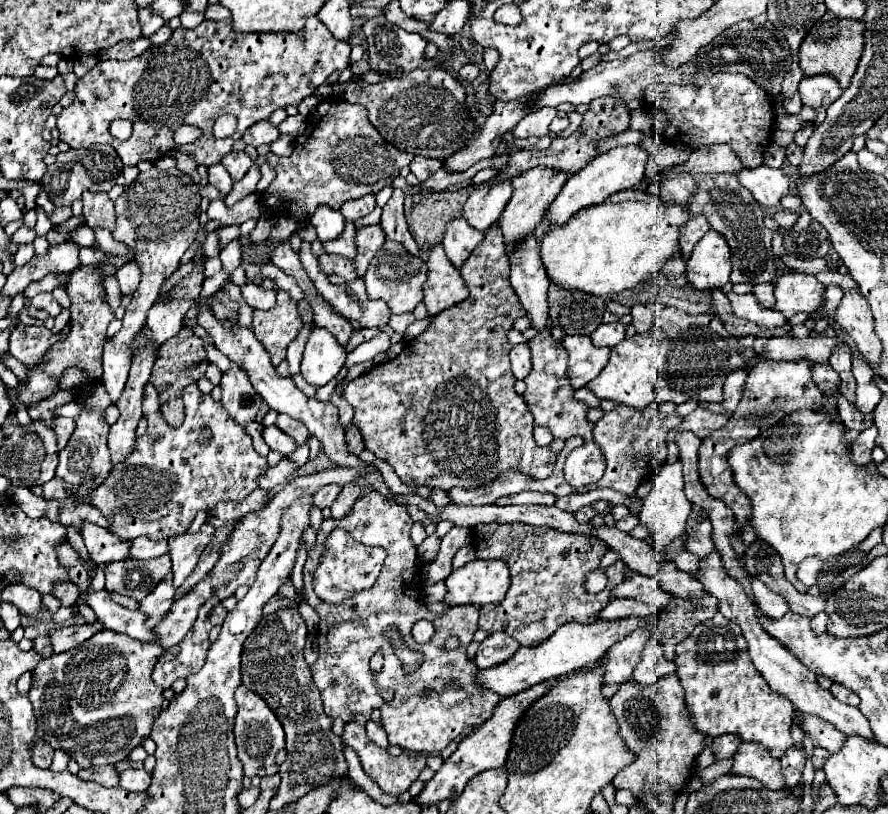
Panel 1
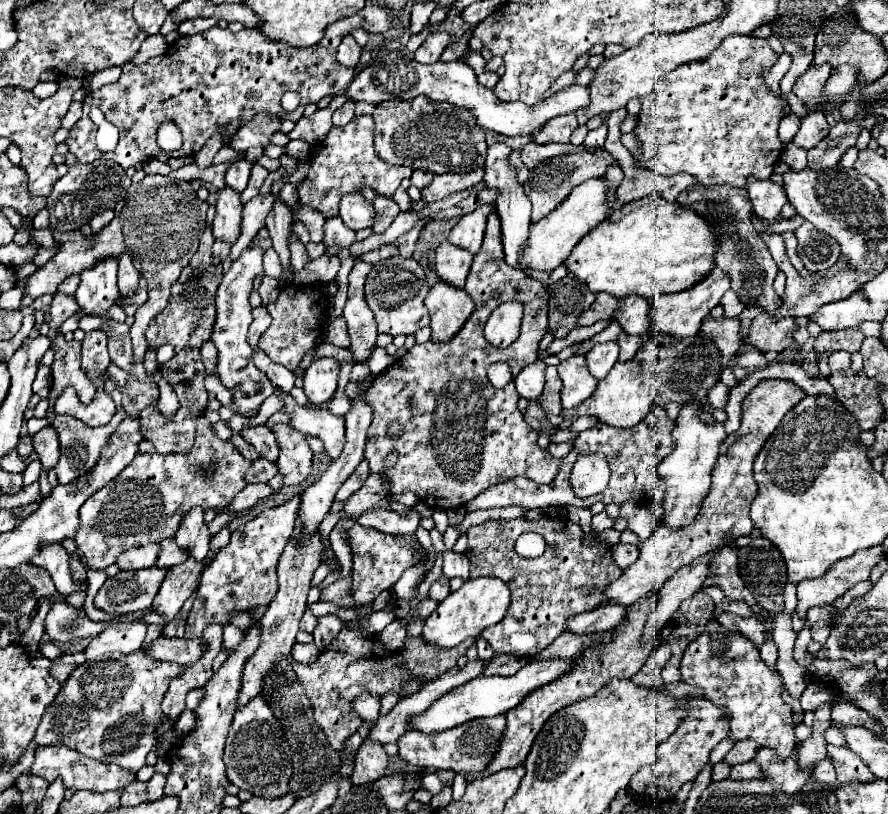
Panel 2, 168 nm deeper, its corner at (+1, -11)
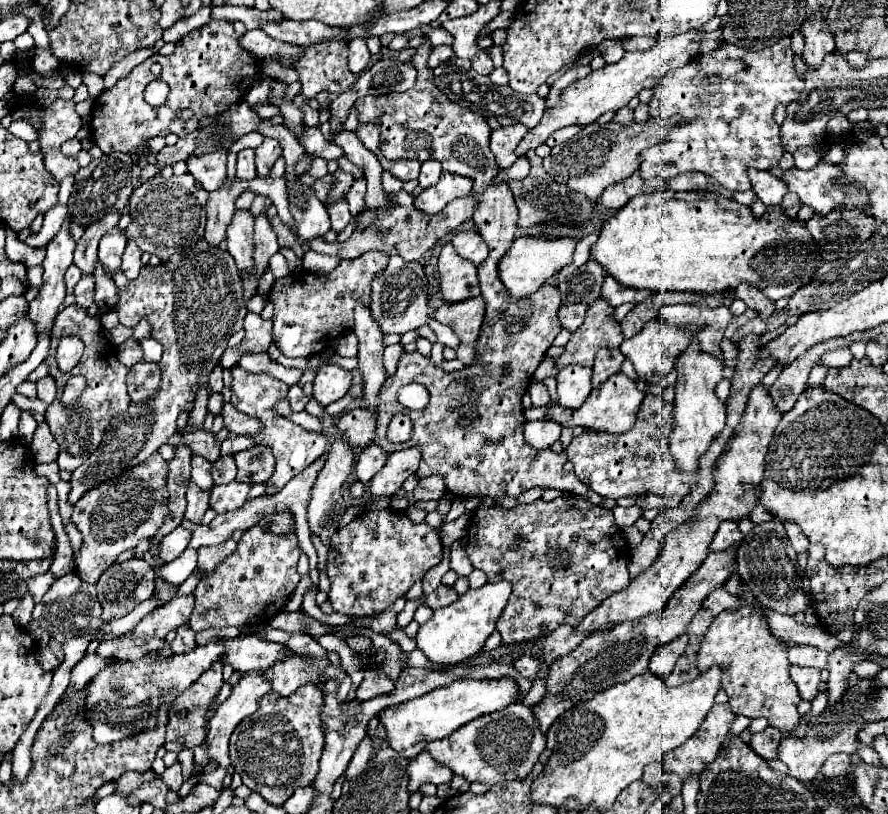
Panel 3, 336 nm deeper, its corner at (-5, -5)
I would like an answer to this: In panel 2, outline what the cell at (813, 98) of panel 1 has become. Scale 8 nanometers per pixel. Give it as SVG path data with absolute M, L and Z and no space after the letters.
M822 64L822 66L808 66L808 70L804 72L804 76L800 76L800 80L796 80L792 92L802 100L810 100L810 98L820 98L822 96L822 88L830 76L830 64Z

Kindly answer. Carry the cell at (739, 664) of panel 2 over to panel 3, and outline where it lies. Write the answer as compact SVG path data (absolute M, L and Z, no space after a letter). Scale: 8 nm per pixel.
M744 588L742 592L742 608L738 612L722 612L714 618L708 632L704 634L698 650L698 670L700 674L708 672L710 666L718 666L722 670L722 688L728 694L728 702L734 714L746 718L766 718L770 726L782 734L794 734L798 728L798 702L802 700L796 684L788 674L788 658L784 648L770 634L766 620L752 612L748 604L752 604L754 596Z

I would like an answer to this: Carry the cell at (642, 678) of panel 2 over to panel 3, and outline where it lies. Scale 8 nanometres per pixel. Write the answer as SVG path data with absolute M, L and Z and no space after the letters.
M680 636L676 640L668 642L668 644L658 646L658 650L654 652L654 656L650 658L650 672L656 674L656 676L660 676L662 680L666 680L670 676L674 664L676 664L676 658L684 652L686 642L688 642L688 638Z

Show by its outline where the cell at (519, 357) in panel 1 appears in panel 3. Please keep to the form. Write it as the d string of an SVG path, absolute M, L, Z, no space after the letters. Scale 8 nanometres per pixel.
M532 380L530 388L528 388L528 394L532 398L532 406L544 406L550 400L548 388L546 388L546 384L542 380Z

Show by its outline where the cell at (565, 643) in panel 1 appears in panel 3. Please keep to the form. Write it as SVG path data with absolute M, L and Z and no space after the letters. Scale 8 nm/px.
M510 676L484 678L484 680L456 680L450 686L440 686L440 688L430 690L424 696L390 706L384 712L380 712L378 718L388 732L390 746L398 750L398 754L404 754L406 758L414 758L416 754L424 750L424 746L430 740L446 738L460 726L468 724L470 720L482 714L504 710L506 706L518 702L520 698L522 698L520 684Z

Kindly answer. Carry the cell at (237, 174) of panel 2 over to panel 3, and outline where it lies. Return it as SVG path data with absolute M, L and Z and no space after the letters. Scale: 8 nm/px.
M246 148L238 152L238 164L236 164L236 176L240 180L252 180L256 178L256 166L254 166L254 150Z

